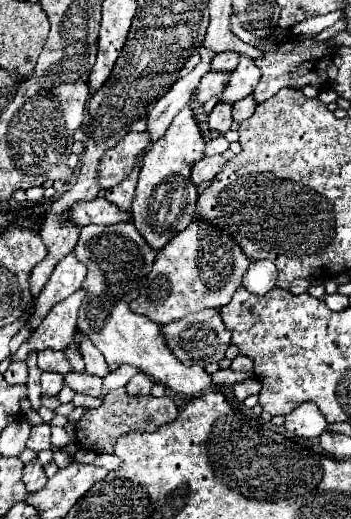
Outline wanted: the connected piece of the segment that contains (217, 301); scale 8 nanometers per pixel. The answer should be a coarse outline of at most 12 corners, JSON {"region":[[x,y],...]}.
{"region":[[192,220],[130,310],[164,326],[220,308],[250,260]]}

